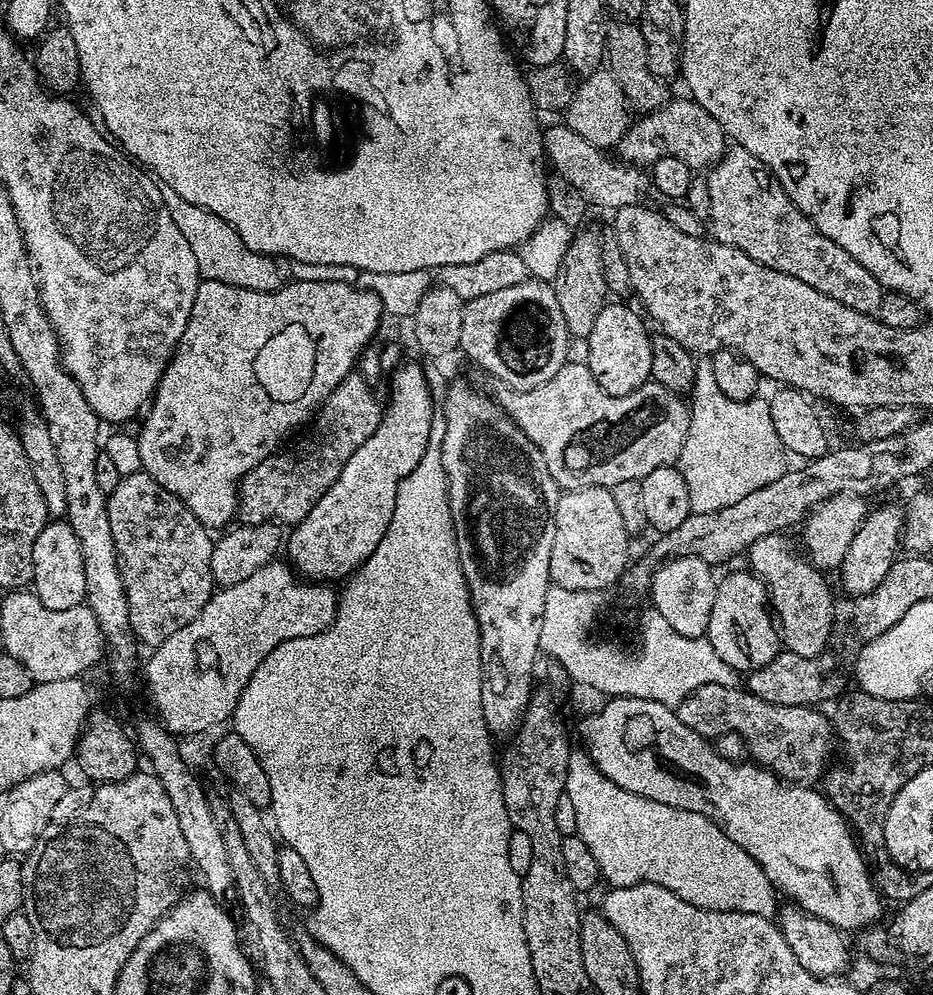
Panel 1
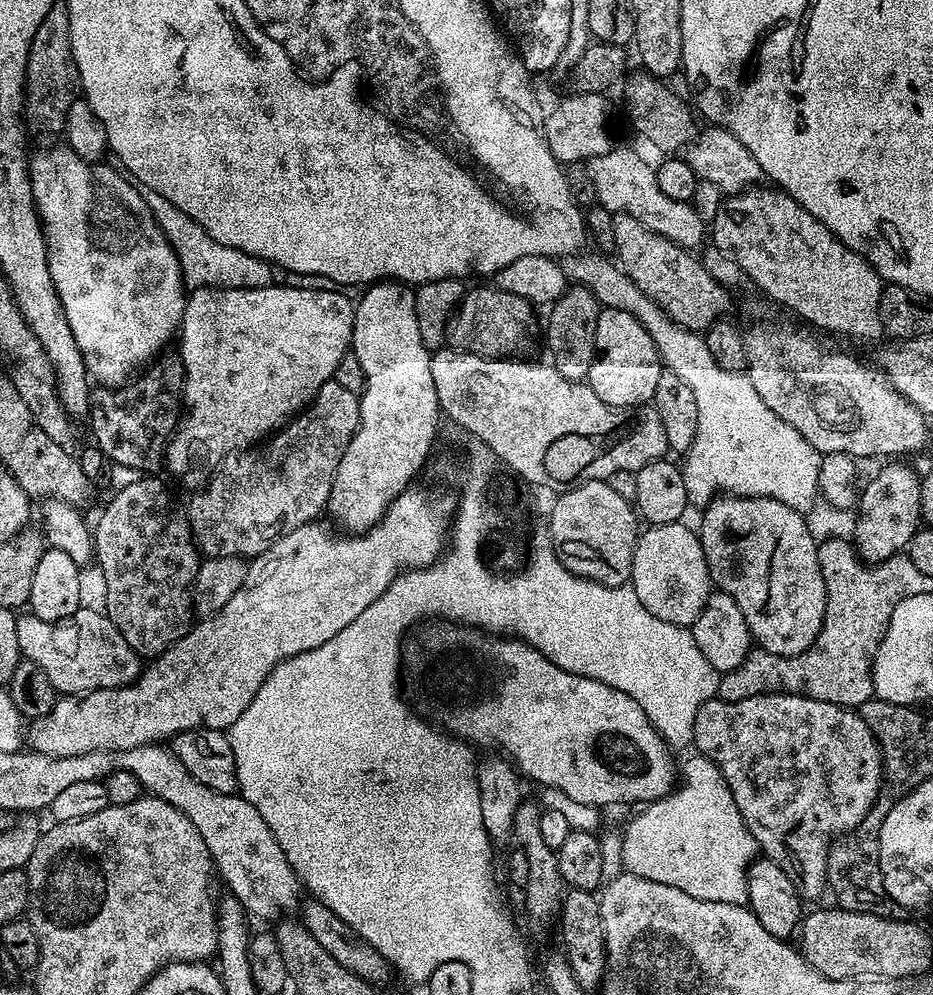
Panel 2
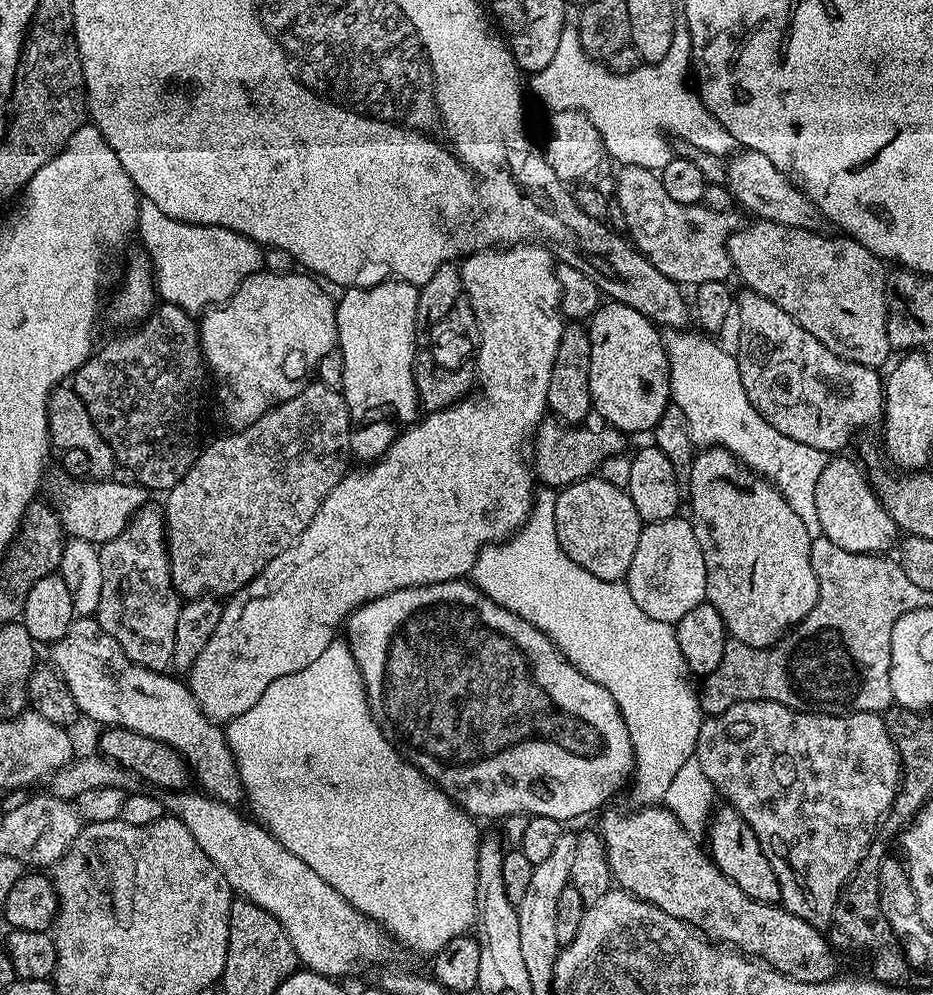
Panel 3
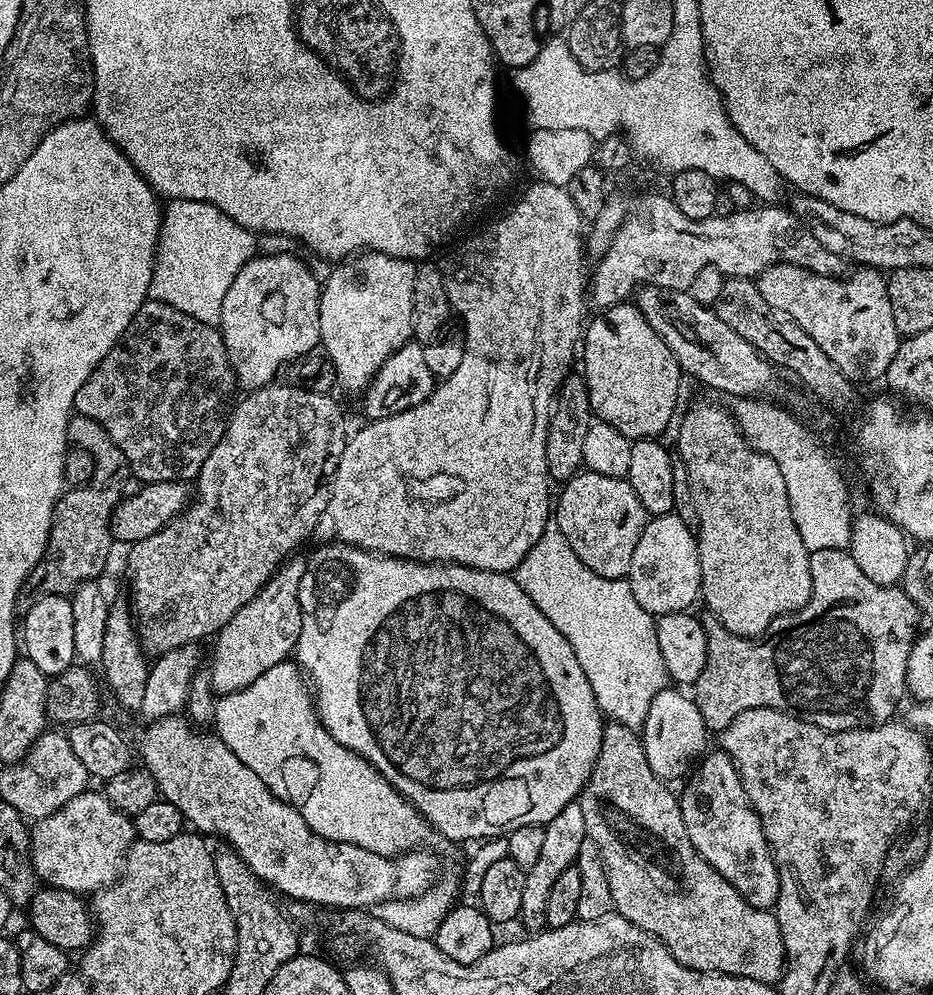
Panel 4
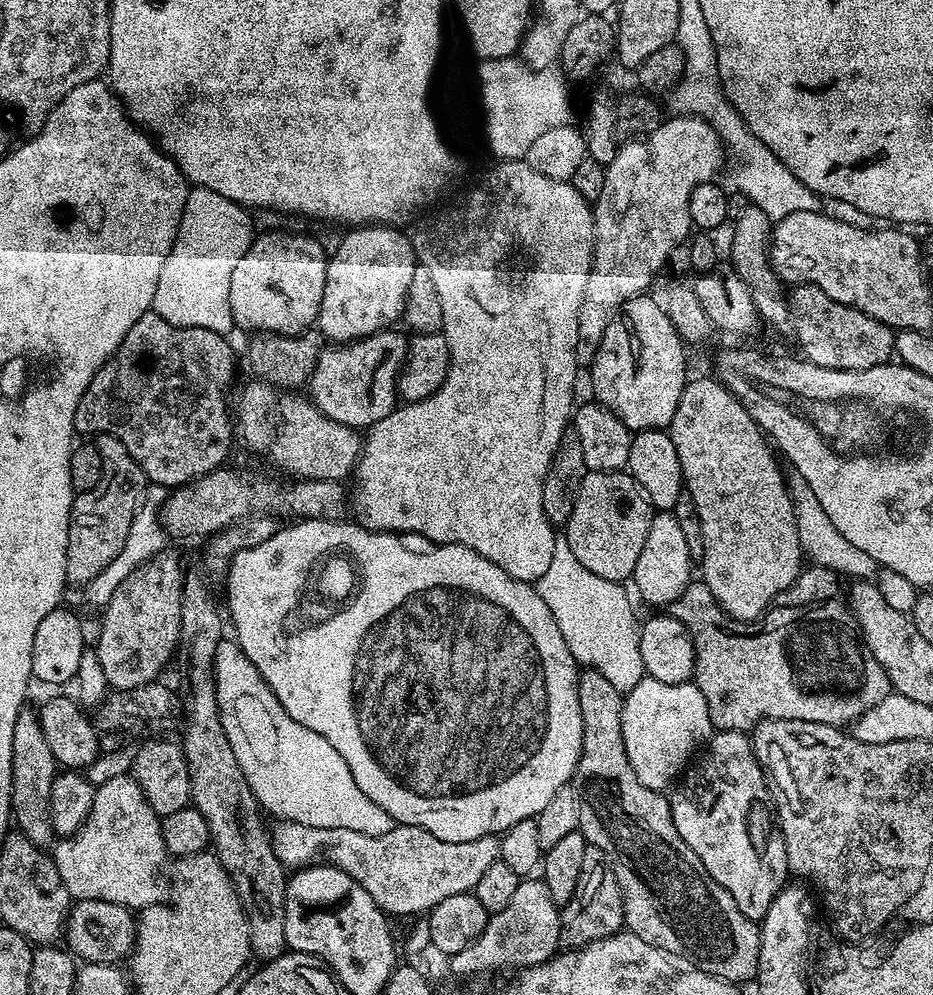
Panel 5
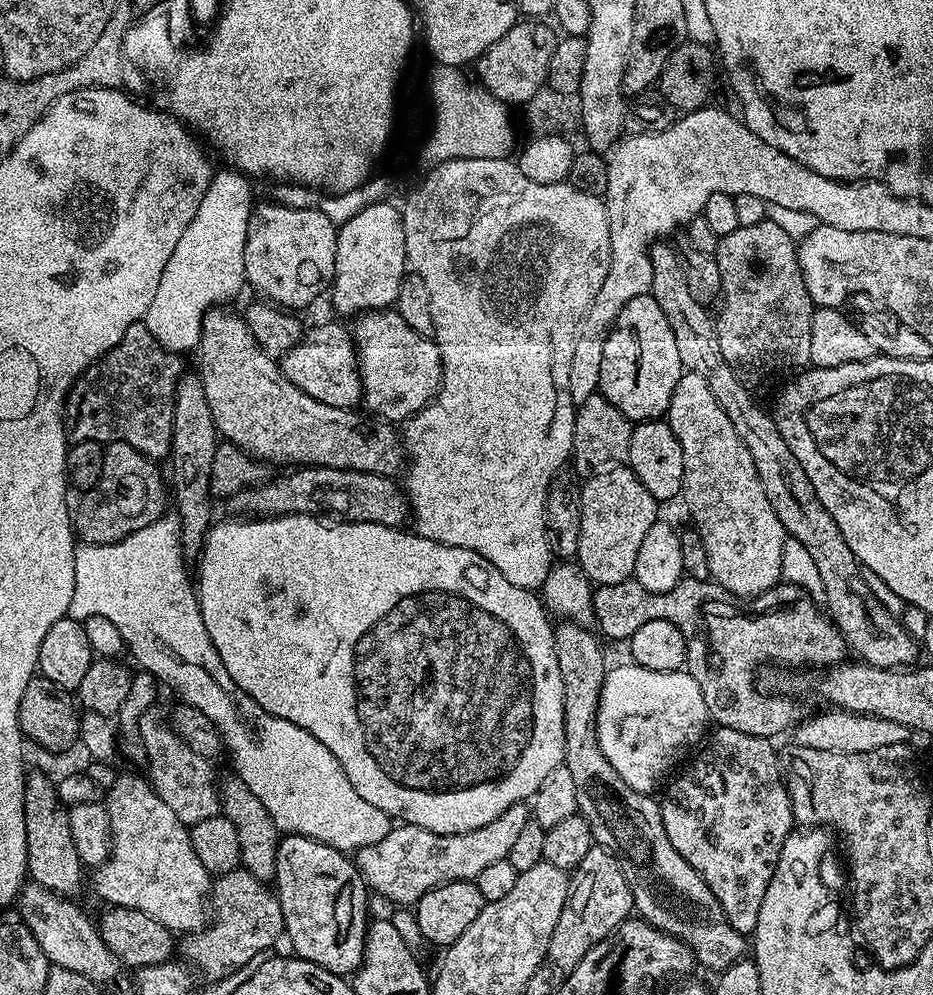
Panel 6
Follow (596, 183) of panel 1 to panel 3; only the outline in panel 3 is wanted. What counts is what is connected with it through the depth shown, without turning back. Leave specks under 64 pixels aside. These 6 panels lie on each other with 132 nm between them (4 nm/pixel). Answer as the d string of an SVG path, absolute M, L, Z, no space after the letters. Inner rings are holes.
M621 167L615 182L614 204L624 215L624 228L631 243L662 270L666 278L681 286L695 286L715 280L727 281L728 275L733 275L728 240L742 224L735 211L715 212L705 208L703 203L674 202L674 198L666 194L659 175L650 168Z

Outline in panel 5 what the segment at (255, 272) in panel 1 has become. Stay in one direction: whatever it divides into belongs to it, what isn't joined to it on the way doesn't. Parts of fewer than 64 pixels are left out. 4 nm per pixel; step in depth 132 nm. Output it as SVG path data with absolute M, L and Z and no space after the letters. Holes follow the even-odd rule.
M193 187L182 210L182 222L178 226L174 246L170 246L170 254L166 254L166 263L162 265L162 274L158 274L158 290L154 290L152 311L179 328L212 330L219 336L227 337L228 331L234 328L230 310L230 277L254 239L252 220L248 216L251 216L249 209L230 202L230 198L214 194L214 190Z

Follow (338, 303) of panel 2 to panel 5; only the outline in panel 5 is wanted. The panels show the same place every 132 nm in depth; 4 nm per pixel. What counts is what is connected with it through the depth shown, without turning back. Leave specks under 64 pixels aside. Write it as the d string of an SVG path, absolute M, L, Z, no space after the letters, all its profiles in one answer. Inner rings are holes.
M300 232L259 233L230 277L233 321L253 333L299 336L317 323L327 269L326 251L314 237Z

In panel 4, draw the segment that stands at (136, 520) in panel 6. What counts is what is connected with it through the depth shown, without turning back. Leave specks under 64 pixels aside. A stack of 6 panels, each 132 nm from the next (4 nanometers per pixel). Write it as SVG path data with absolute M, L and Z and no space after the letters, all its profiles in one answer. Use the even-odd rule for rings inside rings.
M73 415L68 424L68 439L77 448L90 450L94 454L96 469L94 478L80 488L69 487L56 504L56 514L52 518L52 529L48 539L48 550L43 560L39 560L23 586L25 593L41 596L71 597L79 584L96 580L108 560L108 551L114 545L112 516L125 495L124 483L130 480L130 469L126 454L94 422L94 418Z

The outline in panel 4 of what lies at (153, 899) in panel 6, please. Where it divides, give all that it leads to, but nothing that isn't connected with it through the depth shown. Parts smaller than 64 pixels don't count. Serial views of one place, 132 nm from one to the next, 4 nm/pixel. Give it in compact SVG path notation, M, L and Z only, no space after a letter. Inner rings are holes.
M86 790L78 794L66 806L46 818L35 821L31 825L30 859L36 875L49 888L61 888L77 894L95 894L101 888L115 884L124 871L124 859L128 857L128 849L137 839L133 821L119 812L113 804L104 797L103 791Z

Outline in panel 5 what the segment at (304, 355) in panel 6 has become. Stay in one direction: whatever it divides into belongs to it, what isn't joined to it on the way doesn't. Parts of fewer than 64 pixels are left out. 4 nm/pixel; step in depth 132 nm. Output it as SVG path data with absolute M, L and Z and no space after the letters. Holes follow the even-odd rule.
M396 330L376 332L372 336L363 336L361 340L336 342L331 346L319 349L319 356L310 379L310 399L323 416L330 417L334 422L342 422L353 430L367 430L373 424L382 422L398 404L397 384L400 369L404 367L404 359L408 357L409 337Z

